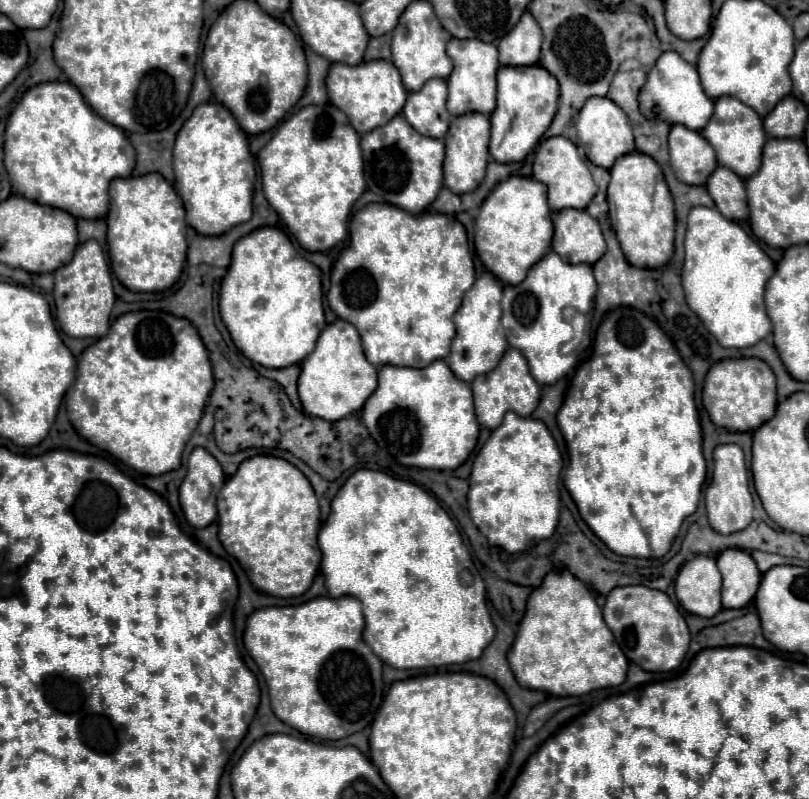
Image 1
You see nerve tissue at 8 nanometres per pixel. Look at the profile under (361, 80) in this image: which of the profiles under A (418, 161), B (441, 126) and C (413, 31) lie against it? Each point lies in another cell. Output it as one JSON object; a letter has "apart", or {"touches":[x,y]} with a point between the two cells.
{"A":{"touches":[382,124]},"B":{"touches":[405,101]},"C":{"touches":[400,75]}}

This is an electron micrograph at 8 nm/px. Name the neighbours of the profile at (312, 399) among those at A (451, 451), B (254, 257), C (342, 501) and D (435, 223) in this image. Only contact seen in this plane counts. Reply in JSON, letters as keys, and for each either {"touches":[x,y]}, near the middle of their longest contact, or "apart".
{"A":{"touches":[372,392]},"B":{"touches":[314,346]},"C":"apart","D":{"touches":[360,341]}}

